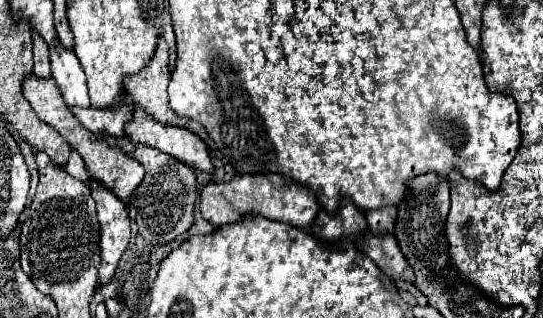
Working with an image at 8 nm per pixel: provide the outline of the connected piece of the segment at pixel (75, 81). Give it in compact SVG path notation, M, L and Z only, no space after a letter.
M56 38L56 42L50 46L50 62L52 62L52 78L58 82L66 104L70 108L72 106L88 108L90 98L86 88L86 76L74 50L60 46L60 40Z

